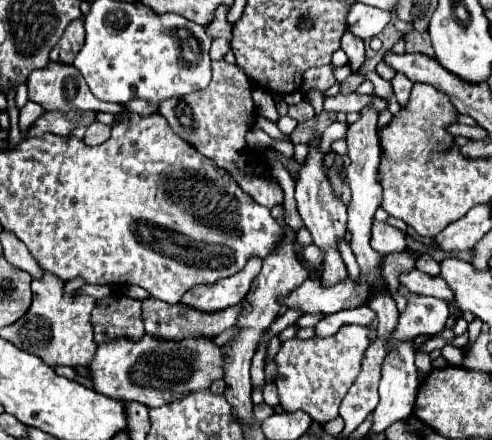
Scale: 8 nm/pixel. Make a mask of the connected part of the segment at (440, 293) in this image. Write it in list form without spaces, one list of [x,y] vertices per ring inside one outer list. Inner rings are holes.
[[[411,271],[401,275],[401,283],[417,295],[433,295],[437,299],[443,299],[445,303],[455,303],[455,295],[451,295],[451,287],[447,287],[445,279],[441,275],[431,277],[421,271]]]

